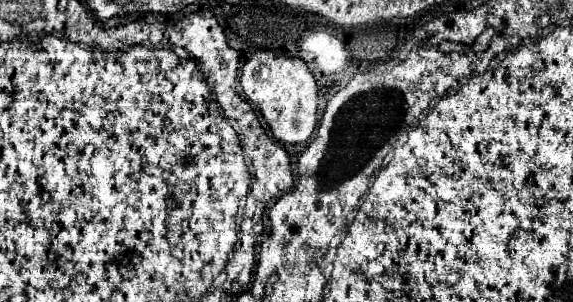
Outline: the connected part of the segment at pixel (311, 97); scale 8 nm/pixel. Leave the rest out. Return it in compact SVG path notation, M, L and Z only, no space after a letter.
M270 51L254 53L242 67L240 85L250 103L254 103L264 115L274 137L280 137L288 145L306 143L316 127L318 87L316 79L308 71L306 63L298 57L282 57Z

